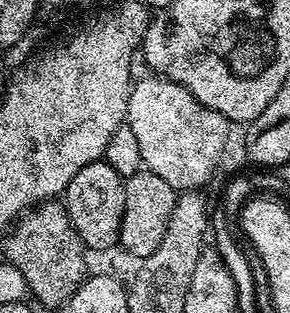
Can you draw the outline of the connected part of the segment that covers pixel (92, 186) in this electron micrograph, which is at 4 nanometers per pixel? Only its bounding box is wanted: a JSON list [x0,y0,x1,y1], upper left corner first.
[64,160,125,251]

